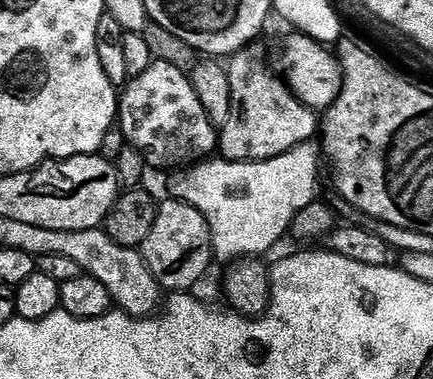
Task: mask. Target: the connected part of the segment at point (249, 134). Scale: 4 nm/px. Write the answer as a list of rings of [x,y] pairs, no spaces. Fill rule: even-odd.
[[[236,54],[230,57],[226,70],[231,91],[231,109],[229,118],[222,124],[217,136],[217,148],[222,159],[235,160],[238,164],[252,164],[254,160],[280,156],[299,144],[316,139],[316,113],[292,95],[277,76],[275,78],[267,72],[261,61],[250,60],[247,54]]]

